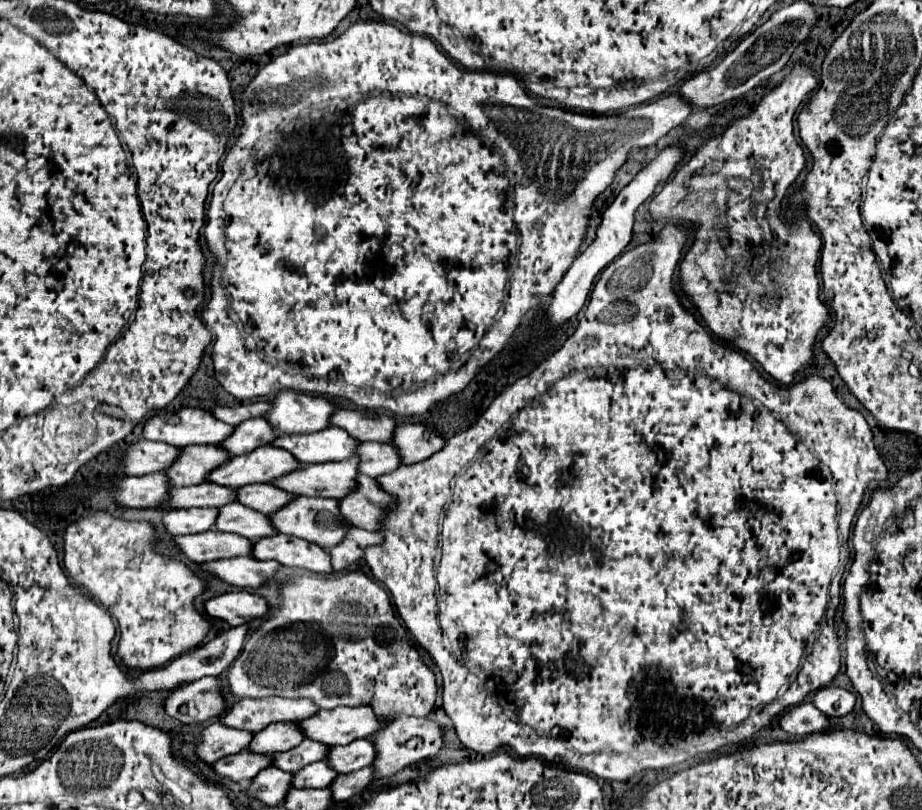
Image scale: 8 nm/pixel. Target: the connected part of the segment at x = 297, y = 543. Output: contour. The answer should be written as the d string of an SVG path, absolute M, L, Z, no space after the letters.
M284 533L256 541L252 555L262 561L274 559L282 565L308 569L312 573L324 573L324 575L334 573L330 555L322 547L318 547L316 543L310 543L306 539L290 537Z

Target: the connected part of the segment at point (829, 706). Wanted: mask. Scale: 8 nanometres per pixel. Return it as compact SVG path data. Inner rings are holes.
M824 687L814 695L812 703L828 717L844 717L854 709L856 695L842 687Z

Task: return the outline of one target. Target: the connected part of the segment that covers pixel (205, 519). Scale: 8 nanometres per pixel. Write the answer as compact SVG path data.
M174 509L164 515L164 527L170 535L194 535L210 531L216 525L218 509Z

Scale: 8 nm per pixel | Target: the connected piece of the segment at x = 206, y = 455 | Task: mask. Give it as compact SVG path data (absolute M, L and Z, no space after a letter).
M202 445L202 447L184 447L182 459L174 463L166 475L172 479L174 487L190 487L208 481L208 475L222 467L230 459L230 453L218 445Z

